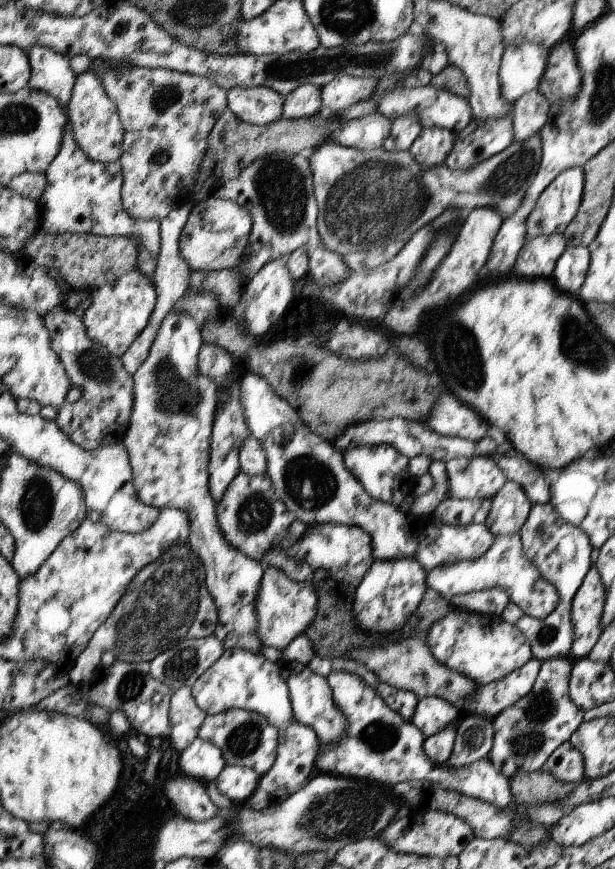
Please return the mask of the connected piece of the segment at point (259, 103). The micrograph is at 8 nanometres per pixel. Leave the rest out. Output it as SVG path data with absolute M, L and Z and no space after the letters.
M233 87L227 90L227 108L238 119L253 125L265 125L283 116L281 94L268 87Z

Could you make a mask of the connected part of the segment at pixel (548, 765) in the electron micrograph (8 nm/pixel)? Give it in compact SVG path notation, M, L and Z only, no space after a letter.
M570 741L558 746L551 757L544 763L544 770L551 772L562 782L580 783L584 778L584 759Z

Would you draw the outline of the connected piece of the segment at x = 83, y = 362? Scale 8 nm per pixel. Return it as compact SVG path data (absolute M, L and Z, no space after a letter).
M65 305L55 309L52 313L42 316L42 318L49 330L52 348L56 351L60 362L66 367L67 374L70 376L72 388L81 388L83 392L79 400L68 404L63 409L58 409L55 421L59 423L59 426L77 444L86 450L100 449L103 446L120 444L132 421L136 398L136 392L134 391L134 375L126 370L121 361L121 357L114 356L103 346L92 342L91 338L88 338L83 323L83 317L78 316L76 313L71 313L67 310Z

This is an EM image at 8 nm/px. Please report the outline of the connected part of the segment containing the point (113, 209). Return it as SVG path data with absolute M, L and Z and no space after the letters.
M68 121L62 148L45 172L46 188L38 200L43 218L41 231L50 234L86 233L103 237L131 237L137 241L137 270L152 280L157 266L156 258L161 253L161 222L136 220L129 215L121 198L121 164L115 162L109 165L89 159L80 150L72 134Z

